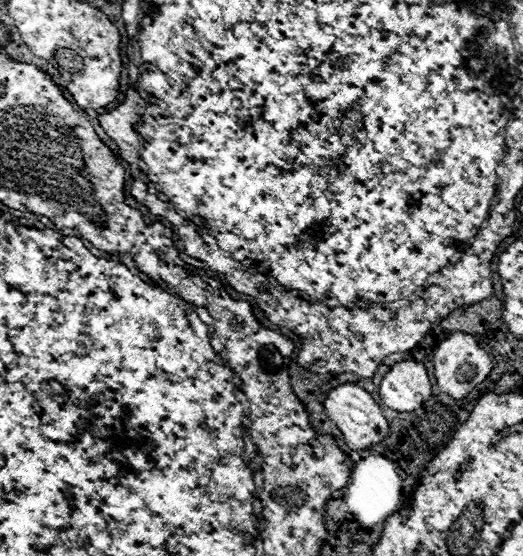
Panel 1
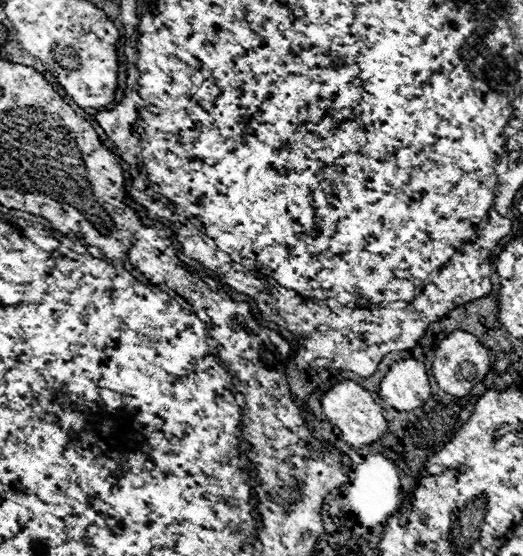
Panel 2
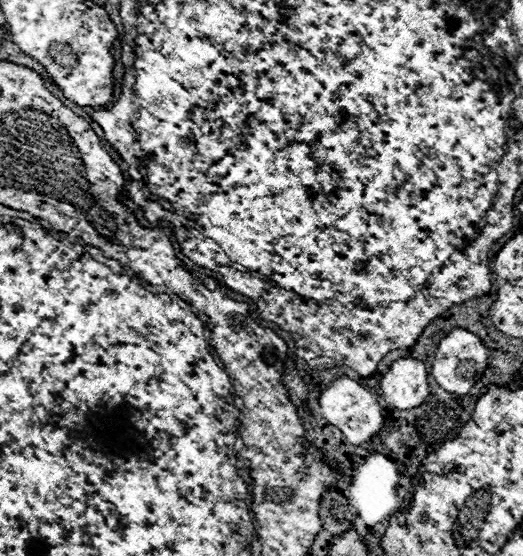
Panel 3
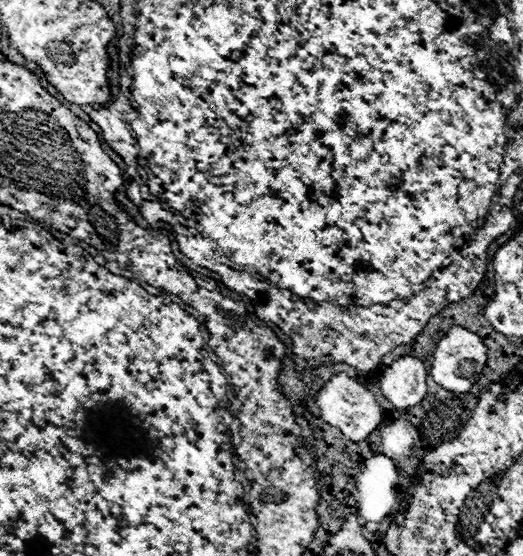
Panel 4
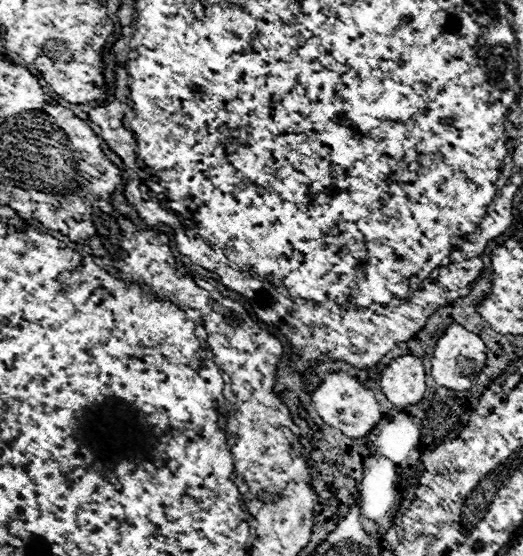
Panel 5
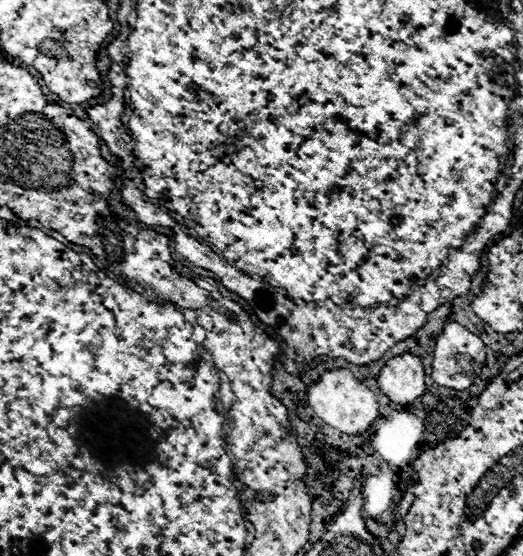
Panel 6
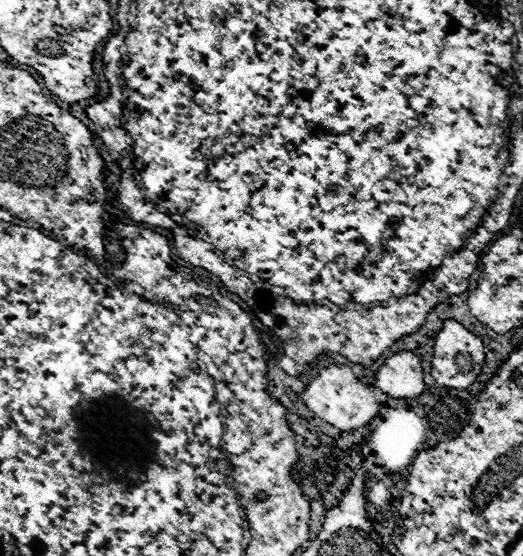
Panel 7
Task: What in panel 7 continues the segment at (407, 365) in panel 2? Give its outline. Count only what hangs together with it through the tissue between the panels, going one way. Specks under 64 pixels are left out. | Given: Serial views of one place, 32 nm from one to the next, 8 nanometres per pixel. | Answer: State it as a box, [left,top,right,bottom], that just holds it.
[374,350,424,398]

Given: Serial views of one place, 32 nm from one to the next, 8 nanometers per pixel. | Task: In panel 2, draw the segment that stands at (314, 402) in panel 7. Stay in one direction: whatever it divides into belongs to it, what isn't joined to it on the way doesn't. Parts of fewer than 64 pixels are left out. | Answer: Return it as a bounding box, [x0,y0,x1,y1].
[320,380,386,448]

